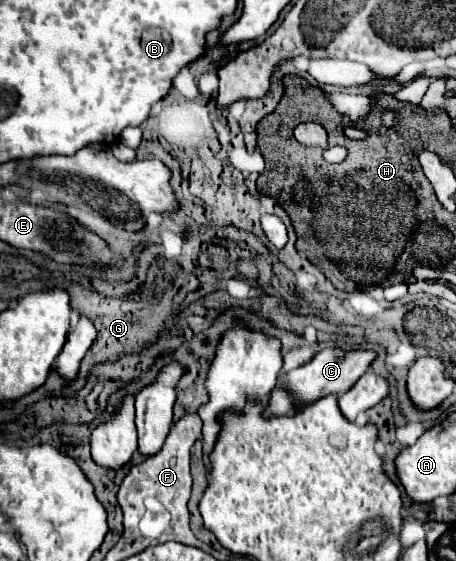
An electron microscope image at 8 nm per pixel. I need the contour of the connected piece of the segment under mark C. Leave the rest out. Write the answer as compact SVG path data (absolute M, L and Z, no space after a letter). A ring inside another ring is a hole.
M329 348L315 354L315 358L287 374L281 376L281 382L271 392L271 404L267 412L275 414L291 414L299 404L309 404L311 400L319 400L319 396L327 394L343 394L347 392L371 366L371 362L377 358L377 352L373 350L341 350L341 348Z

